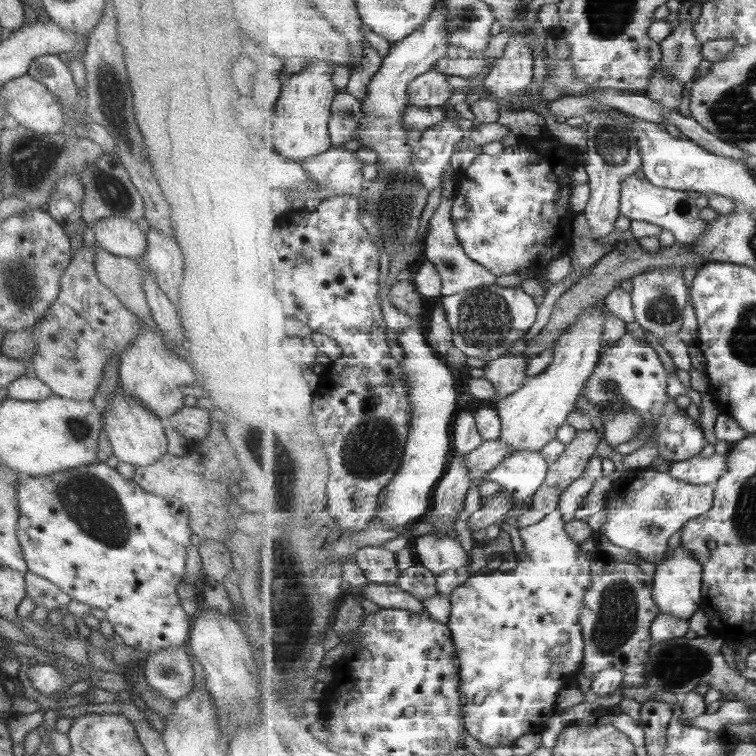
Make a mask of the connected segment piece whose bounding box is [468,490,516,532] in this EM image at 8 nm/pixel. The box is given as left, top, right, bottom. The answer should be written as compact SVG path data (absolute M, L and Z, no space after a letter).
M502 490L494 497L486 499L485 502L486 505L482 506L468 520L468 527L472 532L502 523L508 512L516 507L512 495L508 494L506 490Z

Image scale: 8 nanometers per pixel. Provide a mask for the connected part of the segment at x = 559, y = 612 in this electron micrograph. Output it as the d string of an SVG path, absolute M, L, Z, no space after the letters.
M560 508L549 514L542 522L530 525L528 528L520 529L522 540L524 540L524 550L518 553L518 568L508 572L499 569L488 573L477 573L468 579L468 582L454 594L452 594L453 614L450 618L449 628L452 630L454 642L457 646L457 655L461 661L460 674L463 680L463 712L465 714L465 724L467 731L470 731L474 737L478 738L486 746L511 746L515 747L516 743L522 736L530 733L542 733L546 729L546 724L559 713L558 694L556 690L550 688L552 680L574 680L578 679L578 674L572 672L581 672L585 663L585 651L587 648L585 635L583 632L583 610L586 607L588 591L592 590L592 566L594 560L602 555L599 547L597 551L586 551L581 544L567 531L566 519Z

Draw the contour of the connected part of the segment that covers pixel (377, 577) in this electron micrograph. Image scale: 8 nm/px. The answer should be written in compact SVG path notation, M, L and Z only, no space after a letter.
M382 545L364 546L355 552L355 562L364 569L366 576L371 582L378 584L398 585L402 571L398 568L396 553L384 548Z

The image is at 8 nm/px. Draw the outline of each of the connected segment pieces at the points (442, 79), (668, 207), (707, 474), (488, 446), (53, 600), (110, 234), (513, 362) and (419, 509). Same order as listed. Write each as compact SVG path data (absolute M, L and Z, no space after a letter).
M435 68L418 76L409 88L411 104L422 108L434 108L446 104L448 98L452 98L452 94L454 89L448 82L448 74L438 72Z
M632 176L624 182L624 191L621 199L621 214L630 219L632 222L642 220L650 222L664 229L674 232L677 242L688 246L688 248L698 247L698 239L701 234L707 230L709 224L700 216L700 206L696 204L696 200L692 196L688 196L688 192L673 190L670 188L659 188L655 186L646 177L640 180L638 176Z
M714 454L711 457L694 456L690 460L671 463L670 473L678 480L690 484L718 483L724 474L728 474L728 455Z
M499 439L485 441L478 450L466 455L464 461L468 463L472 480L483 477L498 468L507 459L508 454L511 454L511 451L512 445L505 444L503 440Z
M28 571L25 574L26 594L36 606L42 605L48 610L58 609L60 606L68 606L71 601L70 595L58 588L53 582Z
M110 217L91 226L97 240L106 252L119 257L140 259L146 252L146 235L137 222L128 218Z
M509 353L502 358L488 362L485 374L488 380L491 380L498 388L498 397L494 400L499 404L500 400L510 398L518 390L524 388L528 374L529 360L521 353Z
M420 322L400 332L399 344L405 351L404 374L412 388L415 418L408 442L405 461L400 472L388 486L388 495L378 518L395 530L405 530L425 520L433 509L433 499L444 474L449 471L452 449L452 418L458 410L458 380L448 363L436 353L428 341L427 331Z

